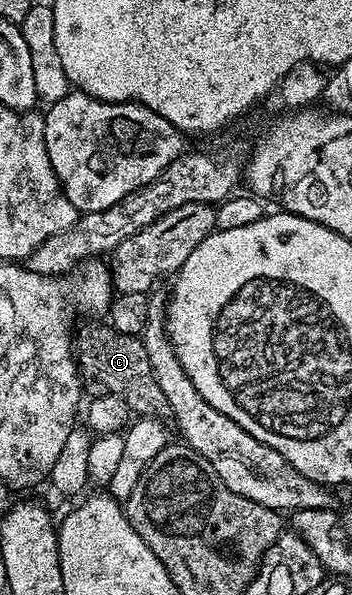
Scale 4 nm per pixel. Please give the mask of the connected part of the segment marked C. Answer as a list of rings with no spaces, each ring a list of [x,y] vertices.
[[[110,324],[86,325],[90,326],[83,330],[81,327],[76,334],[76,361],[83,391],[94,398],[102,398],[107,393],[115,394],[122,398],[134,416],[153,418],[169,415],[170,405],[160,384],[156,384],[150,357],[141,337],[119,334]]]

